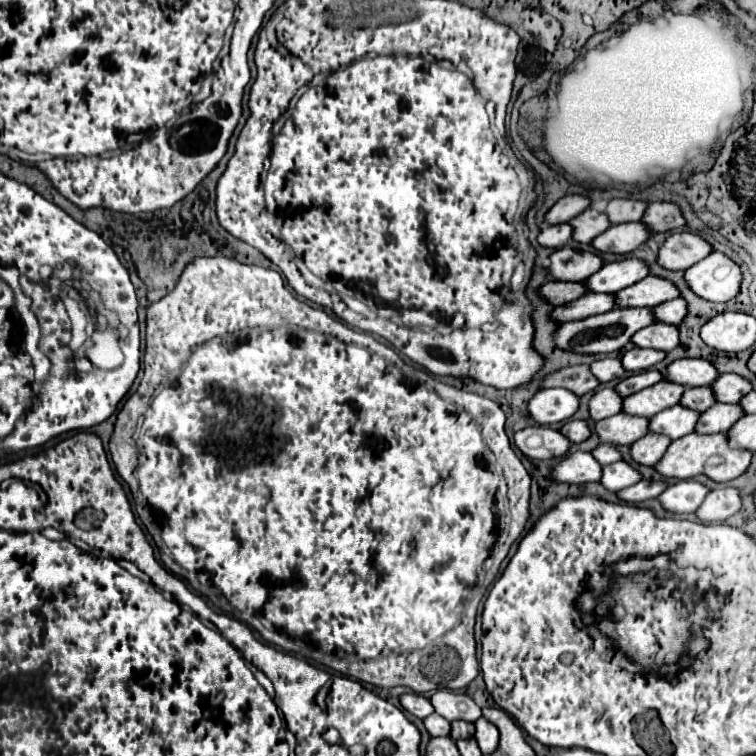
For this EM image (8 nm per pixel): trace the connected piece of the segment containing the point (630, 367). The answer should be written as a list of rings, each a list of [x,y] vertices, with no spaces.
[[[634,347],[634,349],[630,349],[630,351],[626,351],[622,355],[622,363],[624,363],[626,371],[634,371],[636,373],[636,371],[646,371],[646,369],[654,367],[664,357],[666,357],[666,353],[660,351],[660,349],[640,349],[640,347]]]

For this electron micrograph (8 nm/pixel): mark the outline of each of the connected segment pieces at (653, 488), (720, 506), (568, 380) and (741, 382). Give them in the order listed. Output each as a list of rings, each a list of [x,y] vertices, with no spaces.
[[[642,479],[640,483],[626,487],[624,491],[618,493],[618,497],[626,503],[638,503],[638,501],[646,501],[646,499],[656,499],[662,491],[666,491],[668,483],[662,481],[646,481]]]
[[[724,487],[712,491],[696,511],[704,523],[722,523],[730,517],[730,507],[742,507],[742,491],[736,487]]]
[[[590,365],[566,367],[566,369],[552,373],[544,379],[544,387],[564,387],[564,389],[570,389],[578,395],[594,391],[598,385],[600,385],[600,381],[592,375]]]
[[[724,373],[724,375],[720,375],[720,379],[716,379],[712,389],[716,391],[716,395],[718,395],[716,399],[720,403],[738,403],[744,395],[748,395],[752,391],[752,383],[740,375]]]

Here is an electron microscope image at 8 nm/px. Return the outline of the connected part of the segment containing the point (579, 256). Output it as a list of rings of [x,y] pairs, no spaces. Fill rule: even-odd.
[[[562,247],[552,253],[550,273],[558,281],[586,281],[602,267],[604,267],[604,261],[596,253]]]

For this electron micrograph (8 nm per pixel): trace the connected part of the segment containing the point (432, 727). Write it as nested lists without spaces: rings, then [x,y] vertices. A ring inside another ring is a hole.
[[[436,713],[430,715],[428,719],[424,719],[424,725],[432,737],[448,737],[450,735],[450,721],[446,721],[444,717],[440,717]]]

